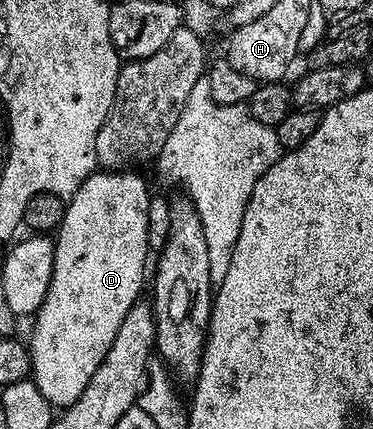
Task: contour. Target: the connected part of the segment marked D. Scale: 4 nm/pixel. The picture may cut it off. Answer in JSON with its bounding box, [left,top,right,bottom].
[30,170,150,410]

